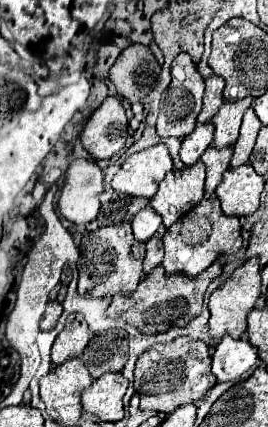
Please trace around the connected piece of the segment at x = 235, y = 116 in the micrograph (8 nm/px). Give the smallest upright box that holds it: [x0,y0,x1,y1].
[212,97,252,149]

